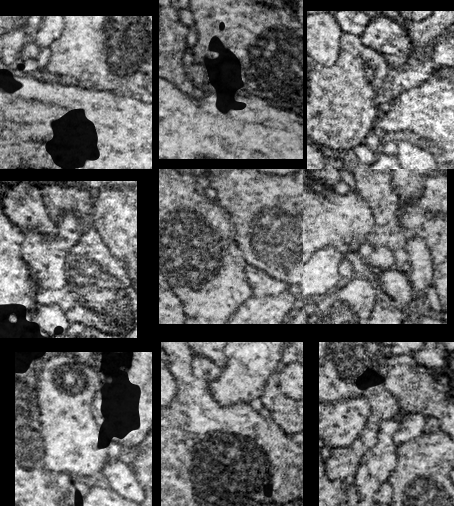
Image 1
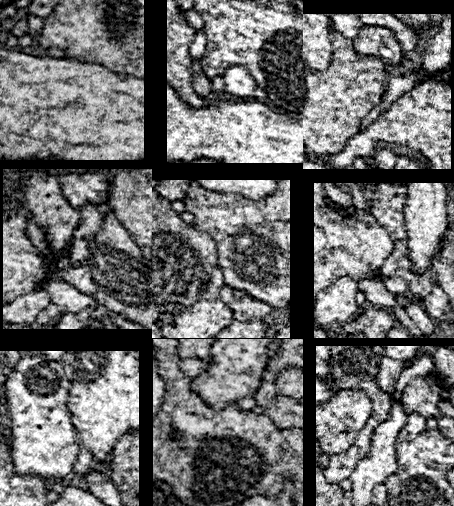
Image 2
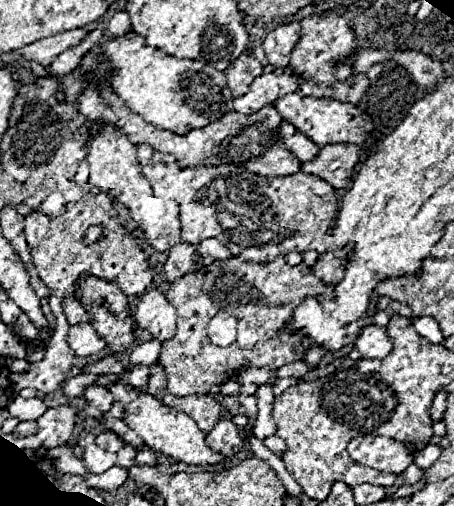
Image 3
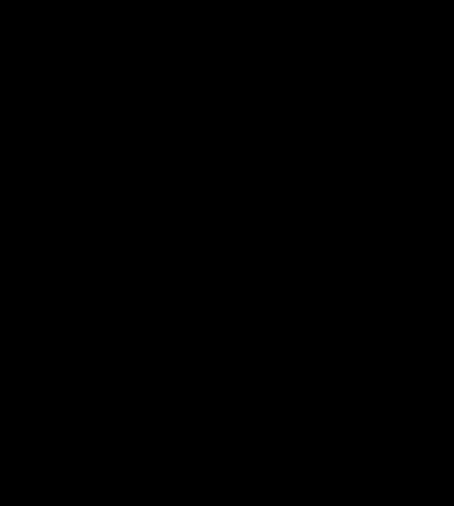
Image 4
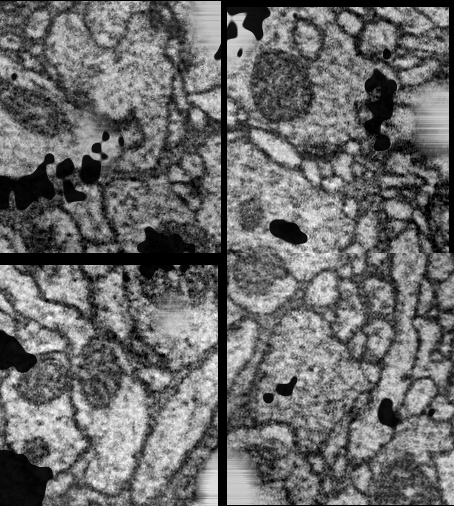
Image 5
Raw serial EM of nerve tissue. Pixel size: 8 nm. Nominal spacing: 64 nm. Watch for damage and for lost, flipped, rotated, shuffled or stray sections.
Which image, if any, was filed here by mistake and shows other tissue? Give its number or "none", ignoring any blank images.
none

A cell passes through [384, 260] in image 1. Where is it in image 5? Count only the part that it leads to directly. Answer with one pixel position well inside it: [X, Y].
[380, 254]

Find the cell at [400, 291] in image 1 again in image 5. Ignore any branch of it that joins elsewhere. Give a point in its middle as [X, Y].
[449, 321]

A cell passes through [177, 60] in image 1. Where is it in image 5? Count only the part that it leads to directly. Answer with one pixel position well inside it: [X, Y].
[135, 80]

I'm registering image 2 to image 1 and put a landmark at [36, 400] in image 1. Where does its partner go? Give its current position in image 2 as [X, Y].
[10, 399]

